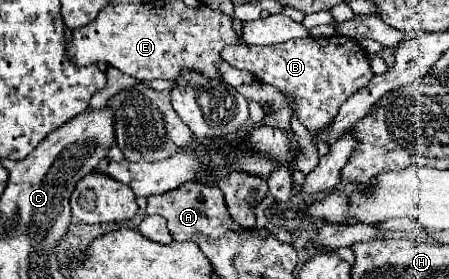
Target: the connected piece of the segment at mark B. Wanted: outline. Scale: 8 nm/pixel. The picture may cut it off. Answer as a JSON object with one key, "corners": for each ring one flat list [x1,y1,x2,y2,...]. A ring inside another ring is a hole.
{"corners":[[308,36,274,46,236,44,226,46,226,50,222,50,222,58,230,66,252,72,256,80,272,84,284,96,292,98,292,106,298,120,310,132,326,130,334,120,334,116,338,114,340,104,352,92,358,92,372,80,366,52,360,48,356,40,346,36,330,36,330,38]]}

